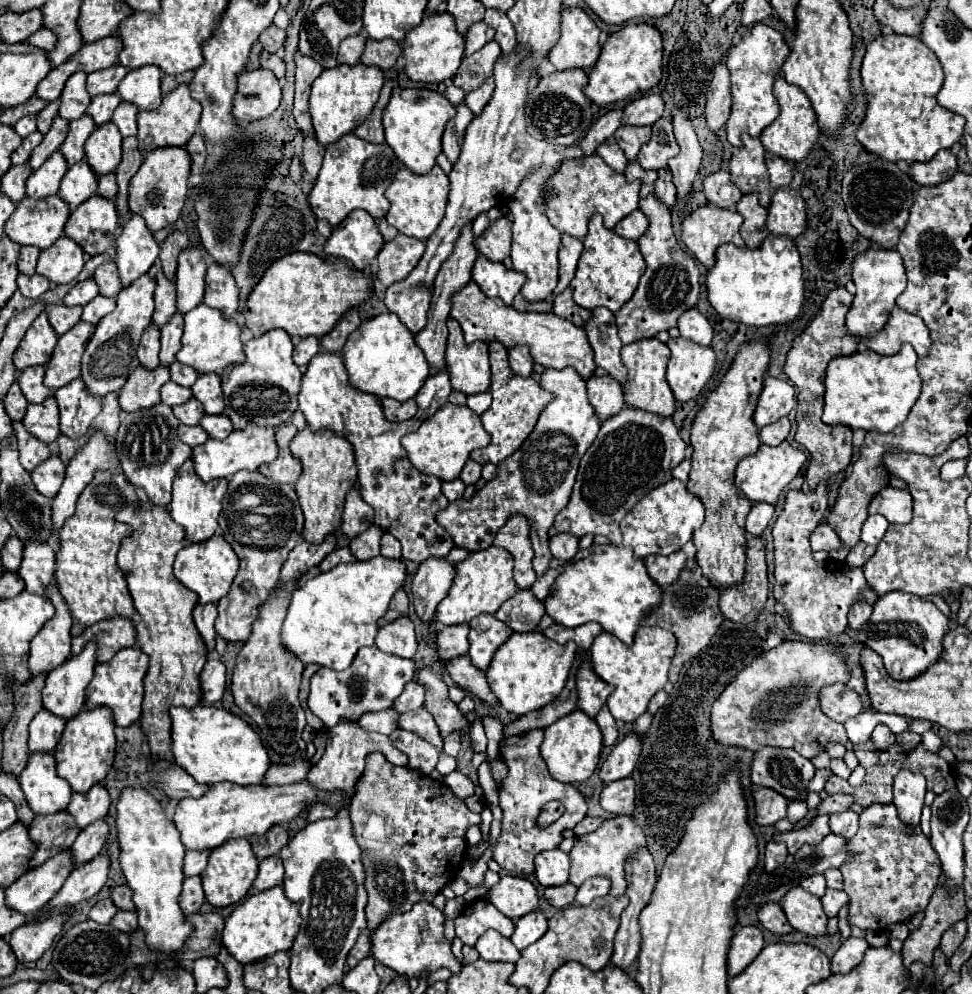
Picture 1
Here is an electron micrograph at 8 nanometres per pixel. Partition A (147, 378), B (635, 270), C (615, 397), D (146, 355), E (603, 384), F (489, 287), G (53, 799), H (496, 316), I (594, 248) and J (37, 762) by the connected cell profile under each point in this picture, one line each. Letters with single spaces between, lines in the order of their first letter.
A
B I
C E
D
F
G J
H

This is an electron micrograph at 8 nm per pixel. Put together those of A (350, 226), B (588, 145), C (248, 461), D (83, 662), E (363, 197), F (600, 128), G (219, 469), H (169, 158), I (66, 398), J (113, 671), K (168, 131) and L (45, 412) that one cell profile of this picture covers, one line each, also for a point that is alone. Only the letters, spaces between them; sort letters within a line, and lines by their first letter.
A
B F
C G
D
E
H
I
J
K
L

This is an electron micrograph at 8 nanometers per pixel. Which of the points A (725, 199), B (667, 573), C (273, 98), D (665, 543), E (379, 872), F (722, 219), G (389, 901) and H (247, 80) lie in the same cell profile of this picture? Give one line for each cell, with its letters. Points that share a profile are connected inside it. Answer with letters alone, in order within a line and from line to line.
A
B
C H
D
E G
F

